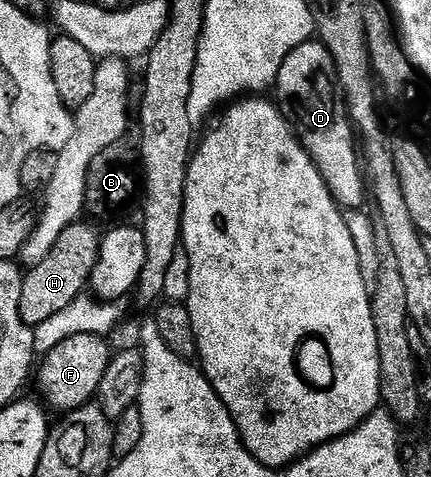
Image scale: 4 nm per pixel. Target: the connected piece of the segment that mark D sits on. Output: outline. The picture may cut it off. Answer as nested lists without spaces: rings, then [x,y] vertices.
[[[310,41],[299,45],[287,61],[283,61],[283,69],[279,69],[275,102],[293,134],[319,169],[338,207],[345,211],[360,211],[366,206],[365,197],[367,201],[367,175],[363,170],[359,139],[349,117],[349,108],[339,94],[336,73],[335,61],[324,43]]]

